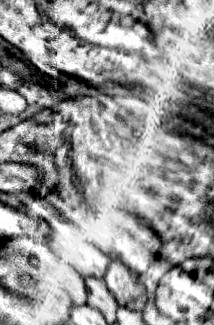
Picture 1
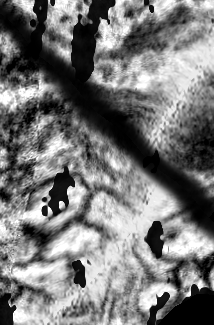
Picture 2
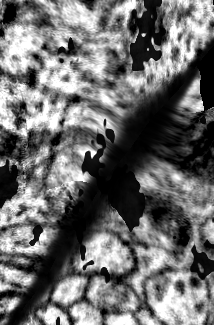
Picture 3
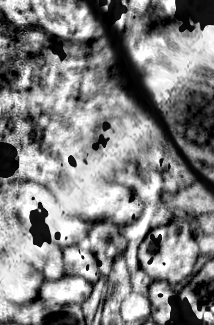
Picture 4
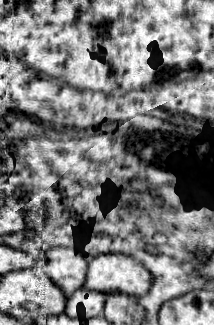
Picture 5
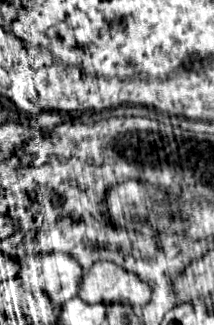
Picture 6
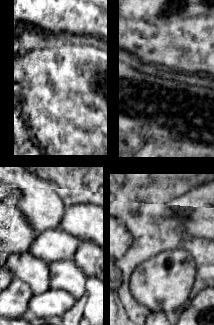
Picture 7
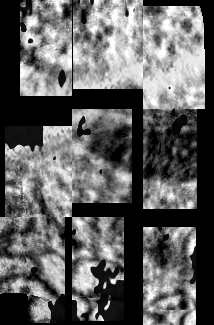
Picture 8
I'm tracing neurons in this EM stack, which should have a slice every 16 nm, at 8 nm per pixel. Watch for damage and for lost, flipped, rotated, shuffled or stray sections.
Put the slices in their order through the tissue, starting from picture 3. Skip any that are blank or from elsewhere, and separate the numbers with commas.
3, 8, 1, 7, 5, 2, 4, 6

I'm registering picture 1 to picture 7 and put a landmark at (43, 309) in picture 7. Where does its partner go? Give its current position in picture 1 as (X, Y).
(81, 321)

